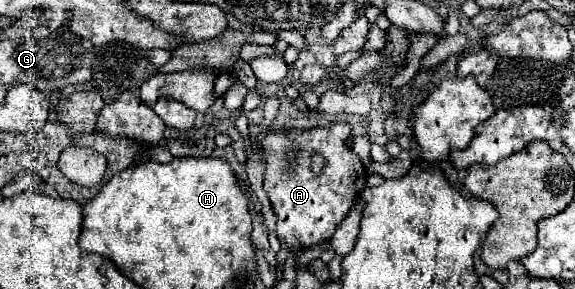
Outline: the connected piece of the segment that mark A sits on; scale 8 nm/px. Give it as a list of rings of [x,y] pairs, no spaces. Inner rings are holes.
[[[326,122],[312,130],[268,132],[260,142],[260,156],[266,164],[264,192],[268,194],[272,208],[278,216],[276,234],[282,242],[282,250],[276,260],[282,266],[292,248],[308,248],[332,238],[336,226],[352,208],[354,200],[366,184],[366,168],[362,160],[346,146],[346,138],[352,134],[348,122]],[[322,152],[326,158],[324,172],[314,178],[310,174],[310,156]],[[287,155],[292,155],[296,164],[288,164]]]

